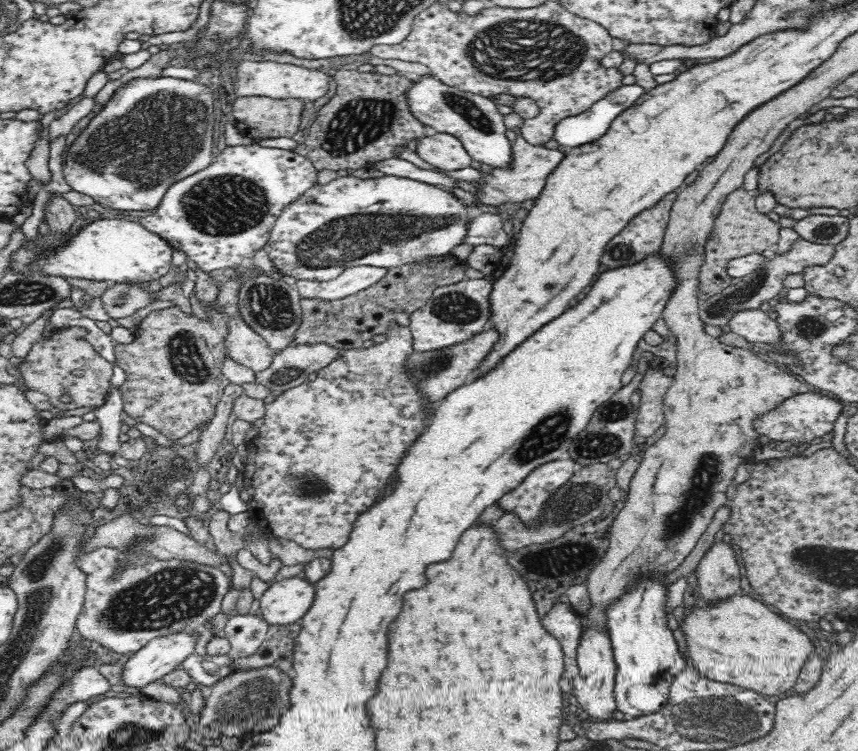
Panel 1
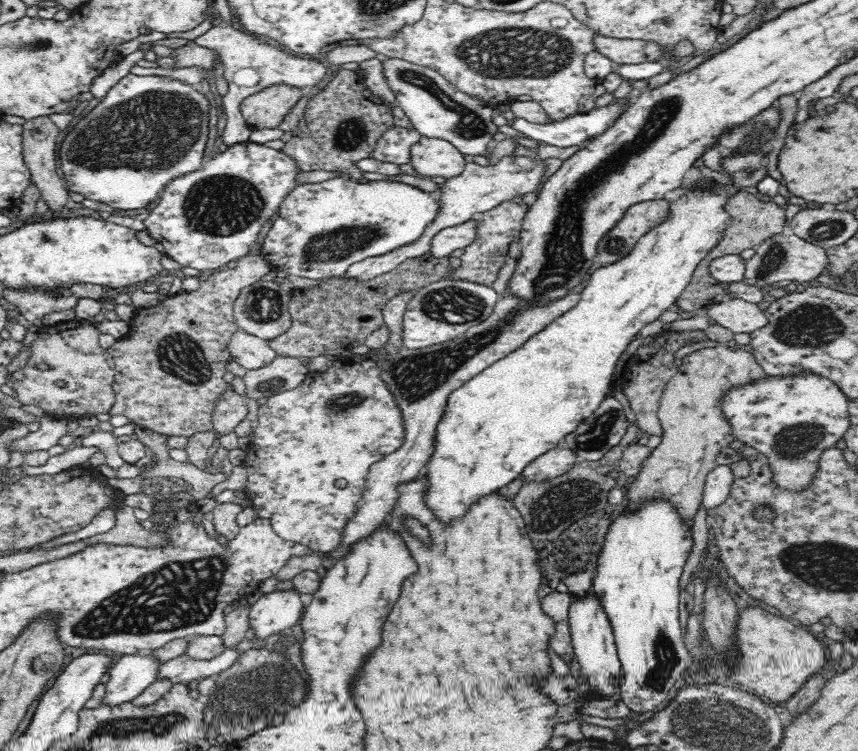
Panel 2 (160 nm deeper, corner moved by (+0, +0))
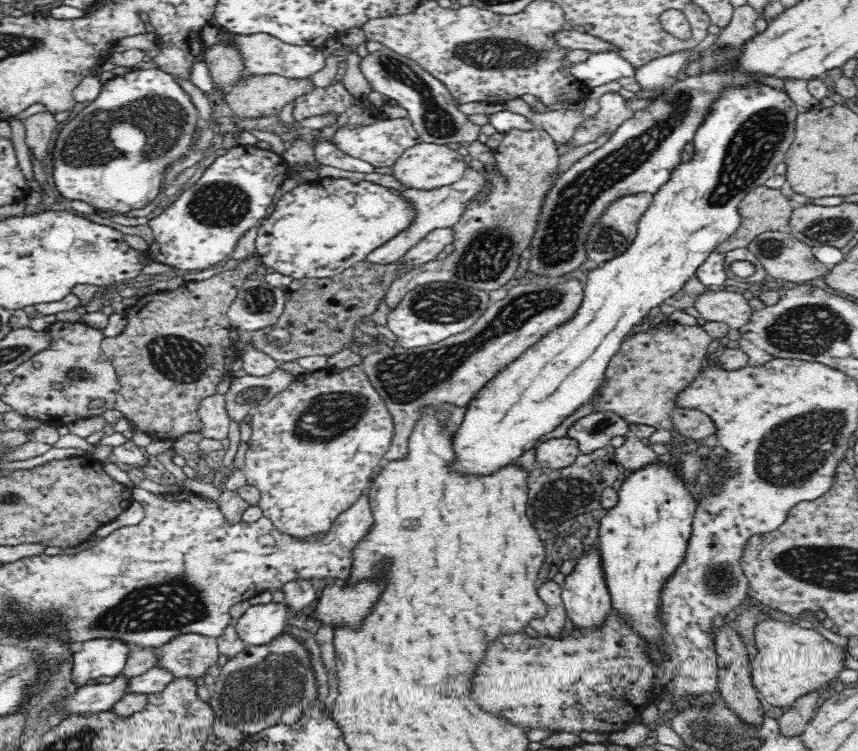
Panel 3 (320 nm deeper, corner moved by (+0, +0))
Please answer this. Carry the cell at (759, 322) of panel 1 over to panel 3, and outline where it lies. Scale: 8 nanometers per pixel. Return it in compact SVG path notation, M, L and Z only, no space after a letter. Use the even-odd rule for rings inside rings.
M708 287L696 296L693 306L705 321L721 322L737 330L749 322L753 311L748 300L732 288Z

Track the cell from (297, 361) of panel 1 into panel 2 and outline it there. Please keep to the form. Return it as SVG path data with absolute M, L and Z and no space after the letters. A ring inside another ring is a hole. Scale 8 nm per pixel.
M277 356L264 368L246 371L243 376L246 385L245 399L261 403L280 392L293 390L307 376L311 376L310 371L302 366L300 359Z

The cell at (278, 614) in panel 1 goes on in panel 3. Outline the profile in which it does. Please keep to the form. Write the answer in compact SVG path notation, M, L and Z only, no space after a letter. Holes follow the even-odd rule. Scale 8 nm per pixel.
M256 604L234 621L234 628L245 645L262 646L284 632L289 616L284 604Z

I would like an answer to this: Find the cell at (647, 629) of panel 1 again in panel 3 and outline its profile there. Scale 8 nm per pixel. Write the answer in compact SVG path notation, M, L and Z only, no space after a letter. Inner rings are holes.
M656 460L654 463L647 463L643 468L632 470L630 474L624 475L616 489L618 500L601 518L598 544L602 569L612 597L612 608L629 618L631 627L643 638L647 638L653 646L658 646L662 636L662 623L658 619L660 590L664 580L676 570L676 566L684 558L696 501L680 475L679 466L669 461L658 463Z

